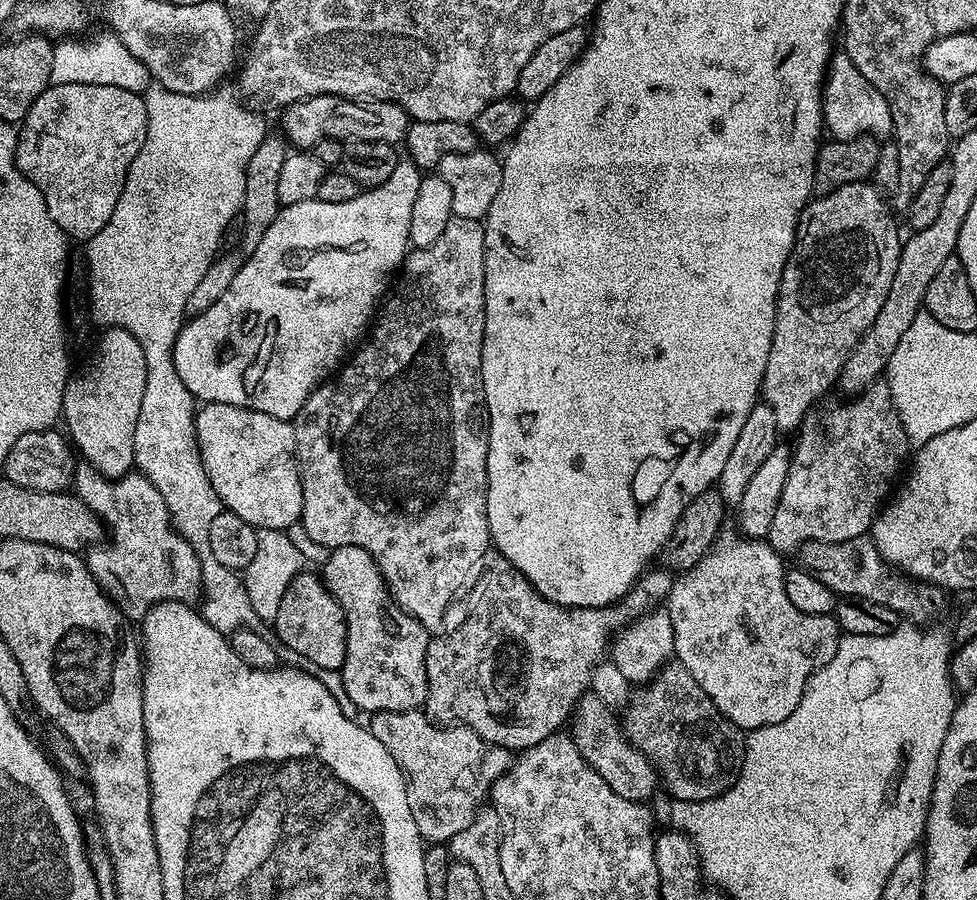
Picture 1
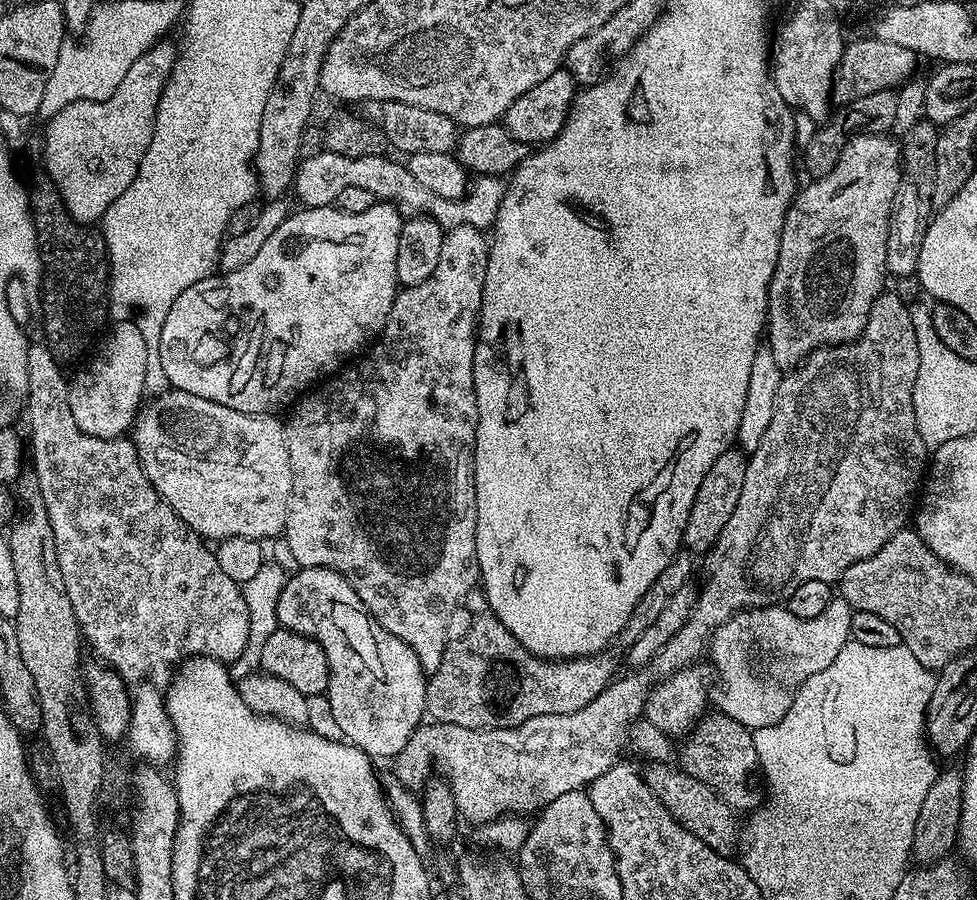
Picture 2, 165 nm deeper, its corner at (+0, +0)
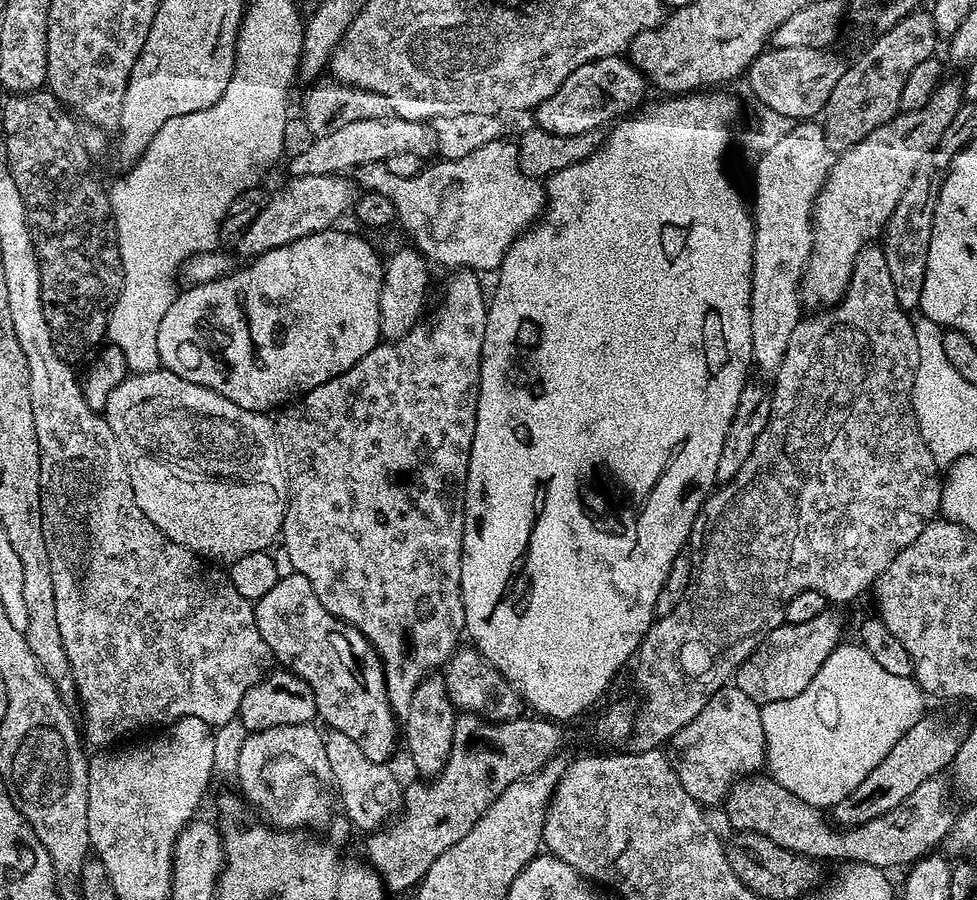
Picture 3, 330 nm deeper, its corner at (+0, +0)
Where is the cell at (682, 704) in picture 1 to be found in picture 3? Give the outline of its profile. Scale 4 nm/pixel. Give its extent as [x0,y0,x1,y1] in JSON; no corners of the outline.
[722,774,957,870]

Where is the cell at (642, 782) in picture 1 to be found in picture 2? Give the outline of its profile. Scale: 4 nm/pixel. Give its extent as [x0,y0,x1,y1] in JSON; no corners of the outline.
[642,763,737,857]

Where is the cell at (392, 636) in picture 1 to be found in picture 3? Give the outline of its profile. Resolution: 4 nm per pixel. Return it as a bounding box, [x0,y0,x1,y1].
[254,572,398,764]

